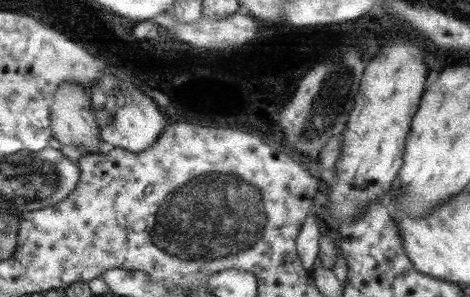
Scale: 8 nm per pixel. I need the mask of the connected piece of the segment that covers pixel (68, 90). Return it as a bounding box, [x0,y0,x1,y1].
[50,79,100,153]

